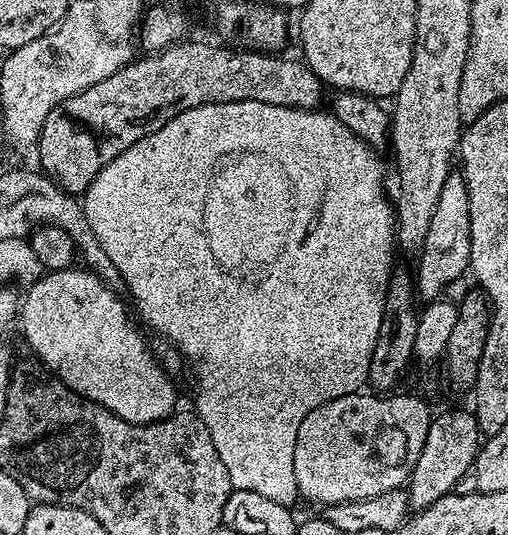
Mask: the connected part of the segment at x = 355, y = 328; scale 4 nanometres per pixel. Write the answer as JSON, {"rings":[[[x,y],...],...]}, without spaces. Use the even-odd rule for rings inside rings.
{"rings":[[[253,100],[189,108],[189,112],[173,116],[165,128],[157,128],[155,134],[137,140],[137,144],[125,148],[121,156],[109,160],[81,198],[89,224],[101,240],[101,248],[105,248],[117,272],[121,272],[133,306],[135,301],[137,314],[139,309],[138,317],[151,322],[159,336],[178,348],[190,365],[191,362],[195,365],[199,391],[195,394],[193,410],[218,443],[217,456],[221,456],[221,464],[225,464],[229,472],[232,487],[258,492],[288,508],[299,496],[293,452],[301,420],[305,420],[313,408],[321,408],[321,404],[346,394],[354,394],[368,381],[370,360],[373,359],[373,348],[385,310],[387,285],[393,273],[391,249],[394,251],[397,246],[393,202],[383,191],[383,162],[379,159],[382,157],[349,132],[349,128],[345,128],[334,114],[319,113],[323,112],[277,108],[277,104],[257,104]],[[371,278],[383,280],[371,286]]]}

